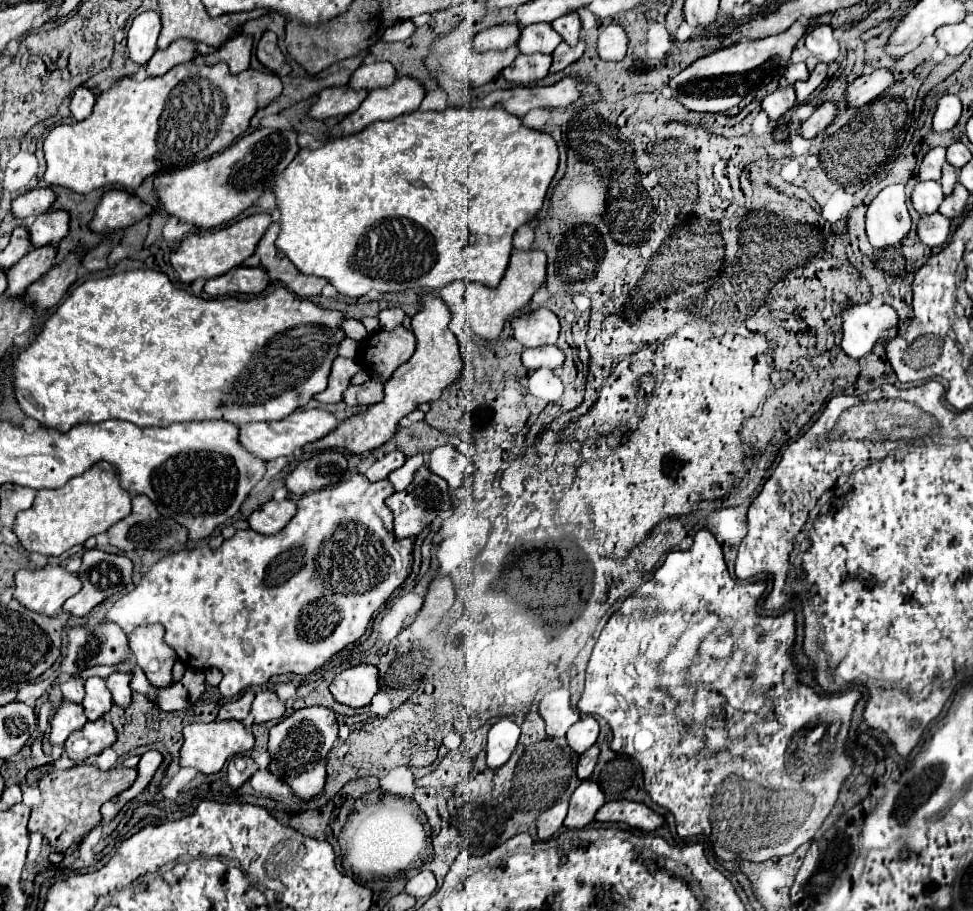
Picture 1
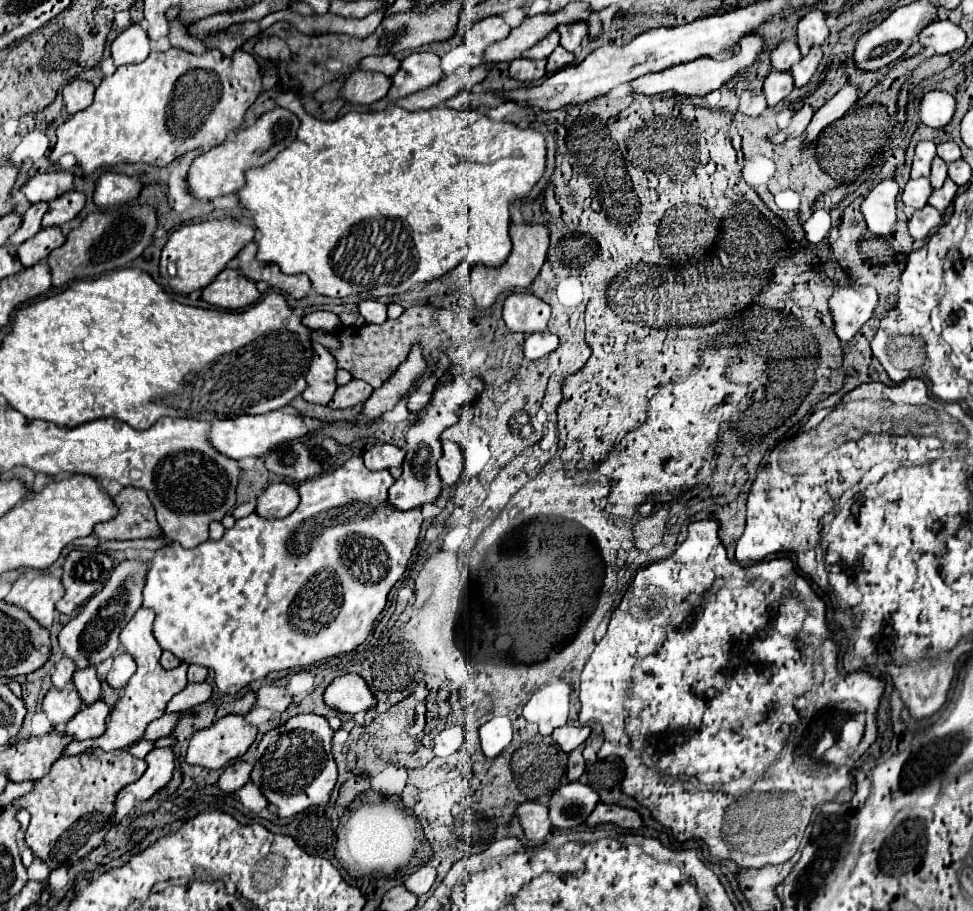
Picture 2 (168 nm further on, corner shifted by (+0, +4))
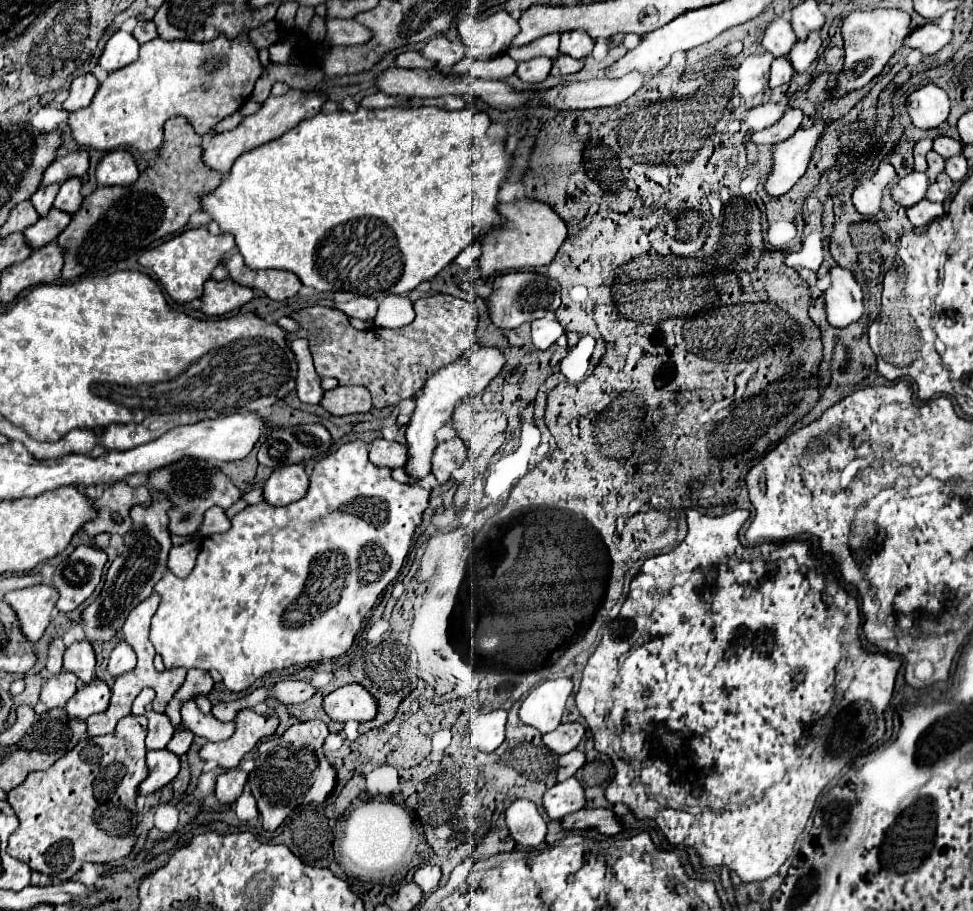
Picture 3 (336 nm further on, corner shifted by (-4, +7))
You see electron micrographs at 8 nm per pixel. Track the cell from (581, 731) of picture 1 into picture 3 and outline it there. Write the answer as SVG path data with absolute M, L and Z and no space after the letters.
M561 724L557 726L553 732L543 734L543 742L549 750L553 750L555 754L567 754L571 750L575 750L575 746L579 744L579 740L583 738L585 728L581 724Z

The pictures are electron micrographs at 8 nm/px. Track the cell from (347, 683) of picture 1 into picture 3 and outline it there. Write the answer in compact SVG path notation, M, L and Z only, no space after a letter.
M347 684L323 698L323 710L337 722L369 722L377 714L377 702L361 684Z

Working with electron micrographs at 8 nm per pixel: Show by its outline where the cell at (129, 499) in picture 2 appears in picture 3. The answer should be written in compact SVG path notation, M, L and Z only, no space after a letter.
M117 482L109 486L101 498L93 502L97 516L81 526L83 532L87 532L91 538L95 538L101 532L109 534L127 534L131 530L131 518L129 510L135 504L149 504L151 494L147 488L131 488L125 482Z

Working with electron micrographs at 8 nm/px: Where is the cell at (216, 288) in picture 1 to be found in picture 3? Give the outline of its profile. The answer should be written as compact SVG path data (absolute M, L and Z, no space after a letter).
M227 280L205 282L205 292L201 296L201 312L207 316L223 316L231 310L241 308L253 298L253 290L247 286L239 286Z

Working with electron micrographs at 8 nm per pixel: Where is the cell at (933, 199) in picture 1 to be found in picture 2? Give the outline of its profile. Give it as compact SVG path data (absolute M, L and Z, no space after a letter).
M927 177L909 179L901 199L911 209L923 209L927 205L927 199L931 197L931 193L933 193L933 187L931 187L931 181Z

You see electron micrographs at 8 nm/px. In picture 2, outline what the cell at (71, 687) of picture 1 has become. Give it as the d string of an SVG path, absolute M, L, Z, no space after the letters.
M67 657L59 659L57 665L55 665L55 671L53 671L53 675L51 675L53 685L55 685L57 689L63 689L69 681L73 681L73 673L75 673L75 671L77 671L77 667L73 665L73 661L69 661Z

